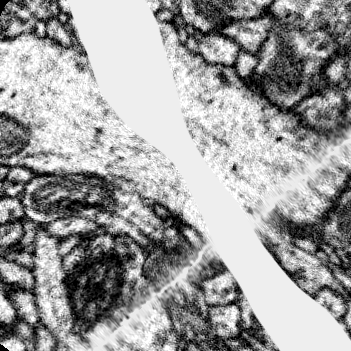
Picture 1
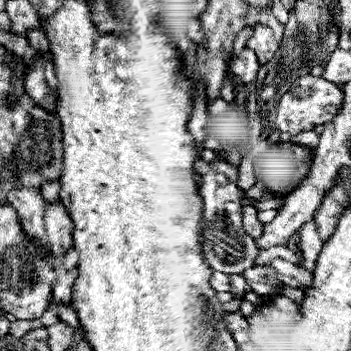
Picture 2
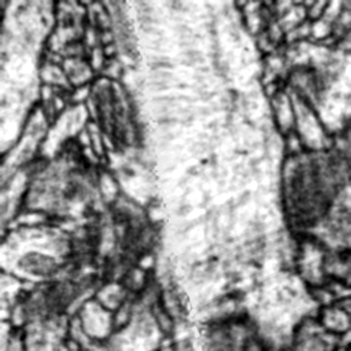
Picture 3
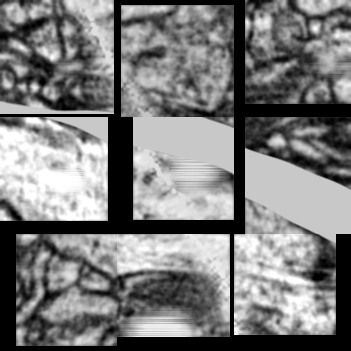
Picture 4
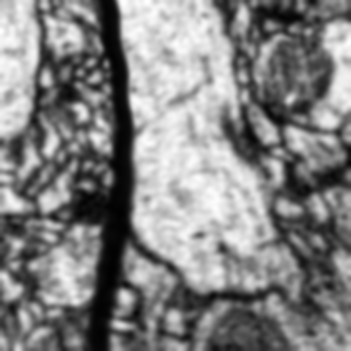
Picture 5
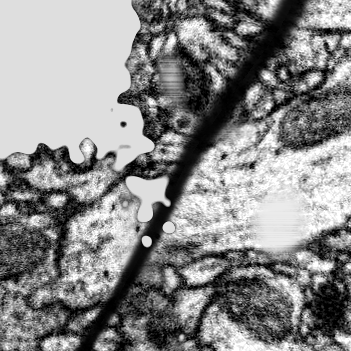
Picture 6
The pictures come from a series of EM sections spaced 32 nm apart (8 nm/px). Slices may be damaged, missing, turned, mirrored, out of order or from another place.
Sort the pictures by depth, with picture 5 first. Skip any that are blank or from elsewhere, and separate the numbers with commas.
5, 6, 1, 2, 3, 4

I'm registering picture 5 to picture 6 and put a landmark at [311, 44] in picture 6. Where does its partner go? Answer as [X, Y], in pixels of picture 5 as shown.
[57, 36]

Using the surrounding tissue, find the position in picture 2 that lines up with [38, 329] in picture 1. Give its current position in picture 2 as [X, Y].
[343, 186]

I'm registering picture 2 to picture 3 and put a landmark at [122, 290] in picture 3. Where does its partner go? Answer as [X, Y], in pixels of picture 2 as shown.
[239, 72]

